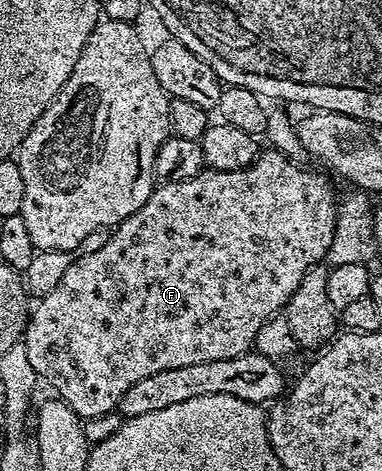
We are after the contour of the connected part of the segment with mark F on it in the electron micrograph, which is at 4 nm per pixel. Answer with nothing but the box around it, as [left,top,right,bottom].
[22,149,338,421]

